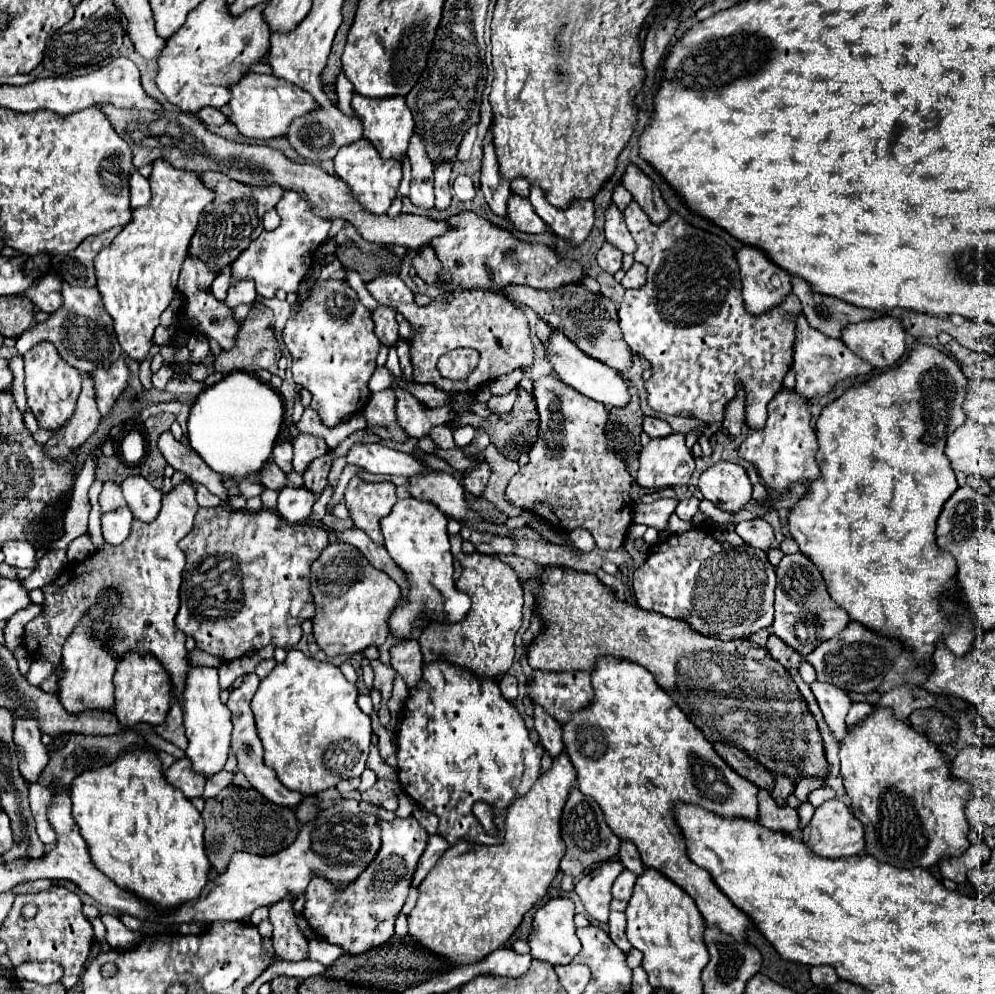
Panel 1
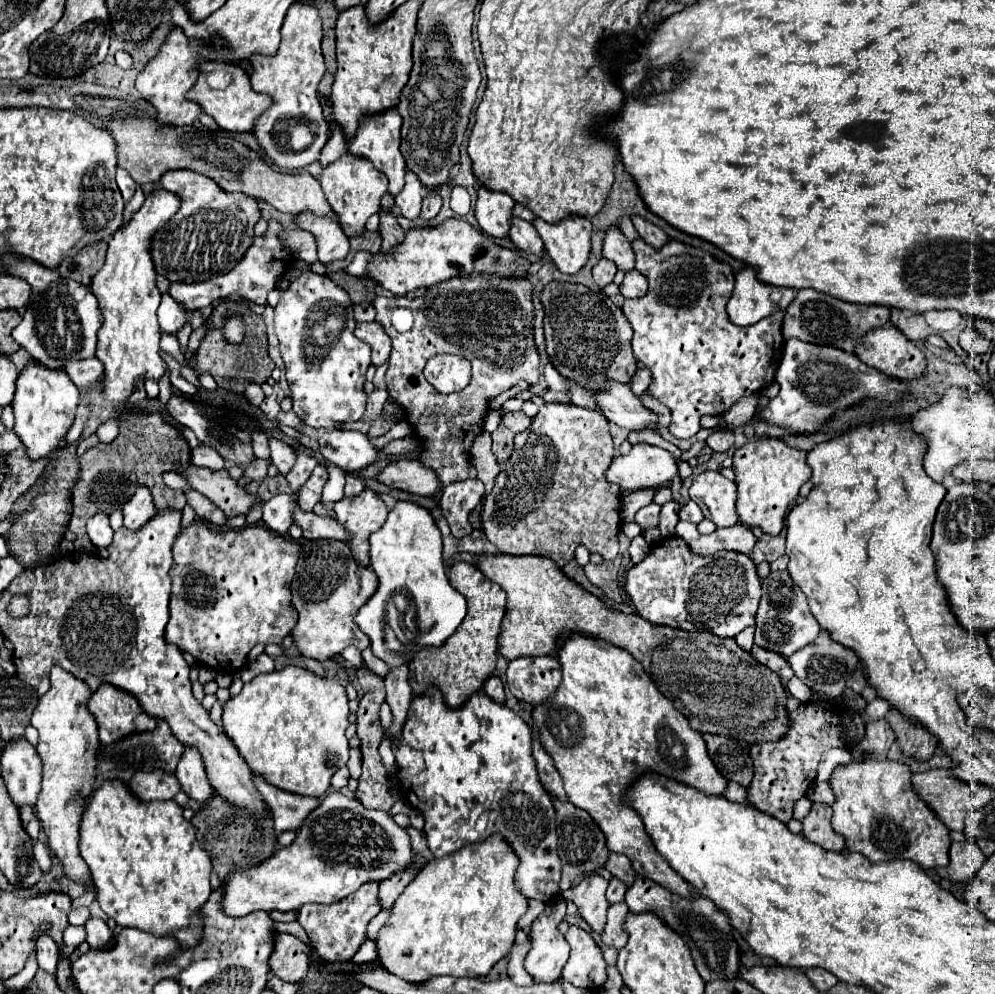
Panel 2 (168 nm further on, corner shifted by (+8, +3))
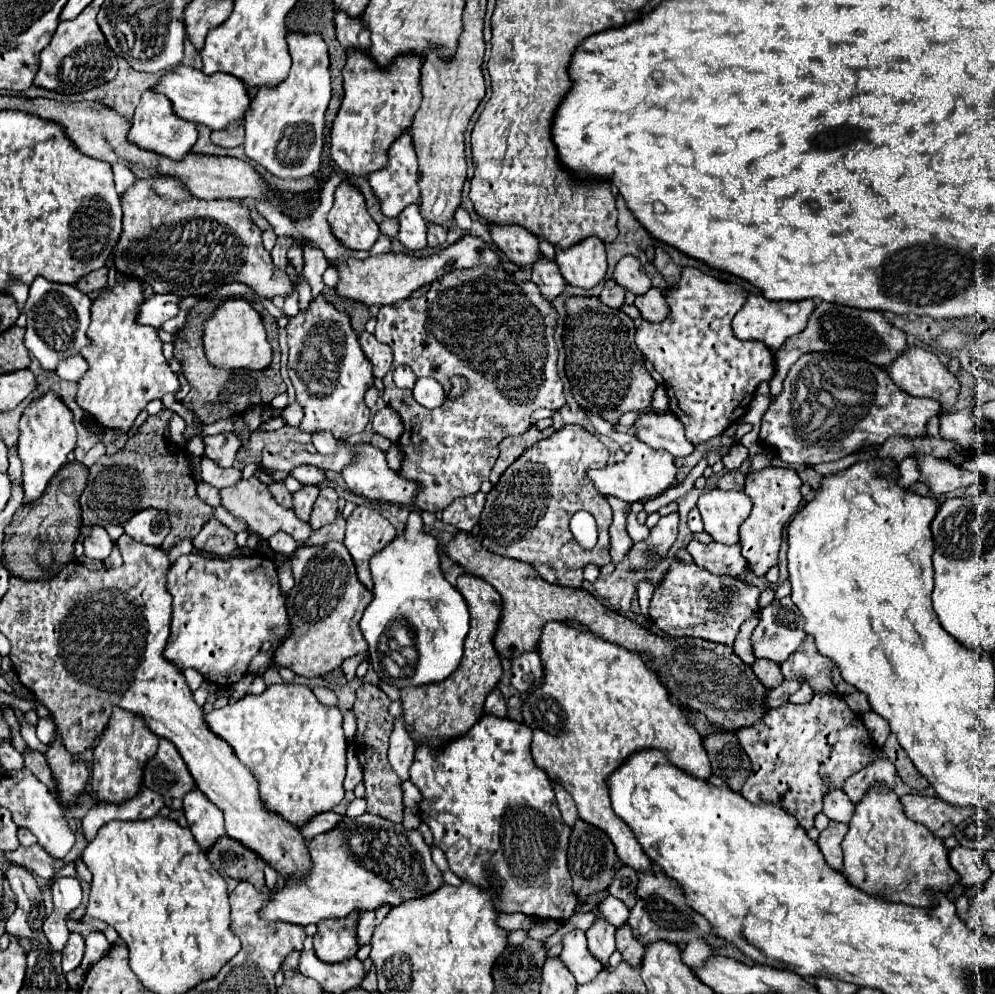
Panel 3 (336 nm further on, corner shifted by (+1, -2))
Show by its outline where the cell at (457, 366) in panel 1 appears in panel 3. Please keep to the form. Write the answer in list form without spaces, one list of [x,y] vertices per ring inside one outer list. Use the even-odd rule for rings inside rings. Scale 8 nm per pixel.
[[[451,376],[449,382],[451,382],[451,392],[447,394],[449,400],[453,400],[453,398],[457,398],[469,390],[469,382],[463,376]]]

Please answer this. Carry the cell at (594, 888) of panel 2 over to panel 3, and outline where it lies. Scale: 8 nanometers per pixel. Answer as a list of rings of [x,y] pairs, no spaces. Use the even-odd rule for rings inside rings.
[[[595,906],[591,912],[595,914],[595,922],[587,930],[589,950],[607,966],[609,956],[615,952],[615,926],[605,920],[605,916],[599,912],[599,906]]]

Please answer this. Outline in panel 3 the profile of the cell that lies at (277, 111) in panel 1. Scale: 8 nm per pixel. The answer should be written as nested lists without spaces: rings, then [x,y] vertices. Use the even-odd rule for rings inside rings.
[[[179,66],[167,72],[153,88],[161,94],[167,94],[175,114],[179,114],[183,120],[205,124],[211,130],[225,130],[231,124],[241,124],[245,120],[245,114],[251,110],[251,98],[247,86],[233,74],[217,72],[207,76],[201,70]]]

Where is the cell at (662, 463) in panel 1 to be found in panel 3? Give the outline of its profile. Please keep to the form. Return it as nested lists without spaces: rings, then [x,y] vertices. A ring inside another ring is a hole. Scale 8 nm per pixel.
[[[585,412],[587,420],[593,424],[593,428],[599,432],[599,434],[605,434],[609,438],[613,438],[617,443],[631,445],[631,452],[627,454],[627,458],[619,464],[611,464],[611,466],[605,466],[601,470],[591,470],[589,472],[589,478],[593,482],[593,486],[601,492],[601,494],[607,494],[607,496],[615,496],[615,498],[621,498],[625,502],[643,502],[643,500],[649,500],[649,498],[655,498],[659,496],[661,492],[665,492],[669,486],[673,486],[675,482],[675,476],[677,476],[677,466],[673,462],[673,456],[667,452],[667,450],[653,450],[649,448],[647,444],[643,442],[637,442],[637,438],[634,435],[619,433],[615,428],[611,428],[613,424],[591,412]]]

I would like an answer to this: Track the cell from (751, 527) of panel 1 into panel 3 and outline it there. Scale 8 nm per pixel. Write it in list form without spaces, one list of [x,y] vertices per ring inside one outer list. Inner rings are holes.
[[[691,540],[687,546],[689,554],[693,556],[695,564],[713,572],[713,574],[731,574],[731,576],[741,576],[741,572],[747,570],[747,560],[743,560],[741,554],[741,544],[703,544],[699,540]]]

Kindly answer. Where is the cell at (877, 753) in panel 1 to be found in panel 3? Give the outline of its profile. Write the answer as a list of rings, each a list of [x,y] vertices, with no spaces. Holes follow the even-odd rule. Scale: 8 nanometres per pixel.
[[[875,782],[855,804],[849,832],[843,840],[843,854],[847,880],[863,892],[885,894],[891,902],[927,908],[933,904],[927,890],[947,892],[959,880],[949,864],[949,850],[943,840],[933,836],[923,824],[909,820],[899,796],[881,782]]]

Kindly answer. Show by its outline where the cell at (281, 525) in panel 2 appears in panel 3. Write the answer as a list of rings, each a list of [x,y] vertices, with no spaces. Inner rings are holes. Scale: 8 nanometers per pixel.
[[[277,532],[269,538],[269,546],[275,550],[275,552],[281,552],[281,554],[291,554],[295,548],[297,548],[297,542],[287,534],[287,532]]]

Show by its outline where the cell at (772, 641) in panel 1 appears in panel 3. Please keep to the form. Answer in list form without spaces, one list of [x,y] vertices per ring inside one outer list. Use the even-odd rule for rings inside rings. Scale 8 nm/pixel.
[[[755,660],[755,664],[751,666],[753,668],[753,672],[759,676],[759,680],[763,680],[763,684],[767,686],[767,688],[775,688],[775,686],[779,686],[785,678],[783,678],[783,674],[781,674],[781,670],[779,670],[779,664],[775,664],[775,662],[771,662],[771,660]]]

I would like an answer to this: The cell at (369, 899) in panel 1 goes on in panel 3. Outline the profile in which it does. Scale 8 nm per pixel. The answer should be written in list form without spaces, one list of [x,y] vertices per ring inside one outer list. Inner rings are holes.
[[[351,912],[351,916],[337,920],[321,920],[317,924],[317,934],[313,936],[315,954],[319,956],[319,960],[337,964],[353,958],[359,950],[357,922],[359,922],[359,912]]]

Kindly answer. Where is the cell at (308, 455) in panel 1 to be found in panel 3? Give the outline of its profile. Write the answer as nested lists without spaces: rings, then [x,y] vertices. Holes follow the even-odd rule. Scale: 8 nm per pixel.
[[[317,484],[303,486],[301,490],[297,490],[293,494],[293,510],[301,520],[305,520],[305,522],[309,520],[309,514],[311,514],[311,508],[313,508],[317,496],[319,496],[319,486]]]

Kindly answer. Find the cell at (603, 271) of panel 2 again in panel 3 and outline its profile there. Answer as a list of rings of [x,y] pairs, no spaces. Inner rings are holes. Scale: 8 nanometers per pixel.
[[[609,278],[609,280],[605,282],[605,288],[603,288],[603,292],[601,292],[599,298],[601,298],[601,302],[603,302],[605,306],[619,308],[619,306],[623,304],[623,298],[625,298],[625,288],[619,286],[613,278]]]

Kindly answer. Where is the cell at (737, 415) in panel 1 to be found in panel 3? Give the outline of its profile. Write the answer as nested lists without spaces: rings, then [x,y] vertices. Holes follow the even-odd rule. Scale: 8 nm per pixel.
[[[735,442],[735,444],[729,446],[729,452],[721,460],[723,460],[723,464],[725,464],[727,470],[737,470],[743,464],[743,460],[747,458],[747,454],[749,454],[747,448],[743,444]]]

